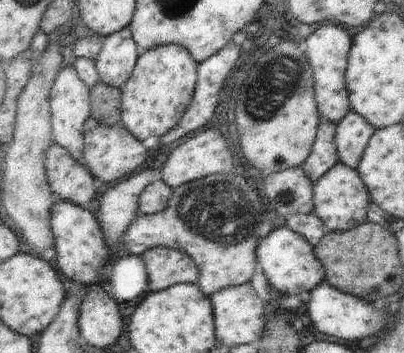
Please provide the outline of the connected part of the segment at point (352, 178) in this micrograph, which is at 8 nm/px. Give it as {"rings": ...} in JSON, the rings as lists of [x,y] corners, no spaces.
{"rings":[[[338,161],[314,183],[313,201],[313,213],[326,224],[328,230],[346,232],[366,222],[367,206],[371,198],[357,169]]]}

